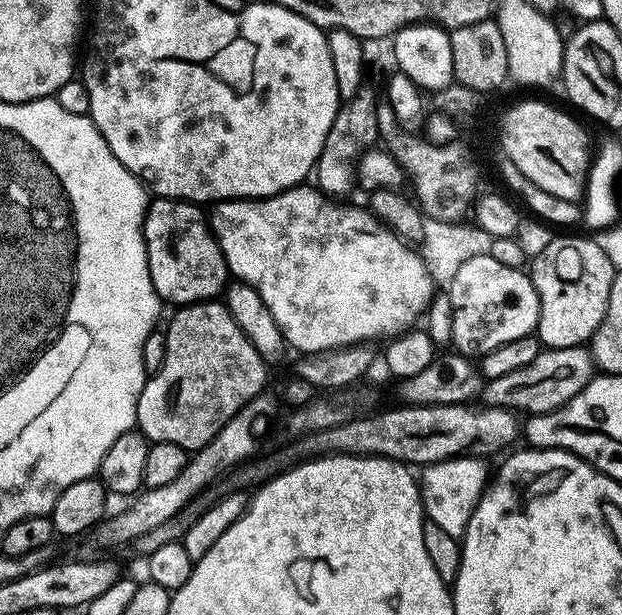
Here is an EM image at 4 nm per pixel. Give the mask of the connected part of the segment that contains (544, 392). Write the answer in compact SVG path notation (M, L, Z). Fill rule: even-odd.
M571 346L561 350L541 349L536 359L526 368L518 368L506 376L491 379L482 391L482 398L487 405L501 406L513 412L528 410L529 415L545 414L557 410L569 402L594 377L594 363L591 349L584 346Z

